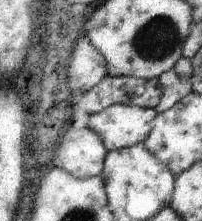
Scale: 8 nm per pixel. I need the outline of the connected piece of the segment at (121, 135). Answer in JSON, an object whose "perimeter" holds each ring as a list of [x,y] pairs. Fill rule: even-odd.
{"perimeter":[[[116,104],[90,115],[87,128],[102,138],[106,150],[123,150],[146,141],[156,116],[155,109]]]}

